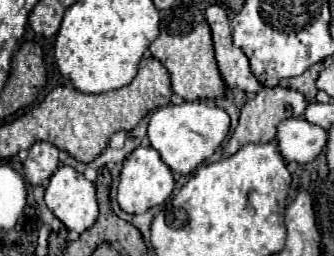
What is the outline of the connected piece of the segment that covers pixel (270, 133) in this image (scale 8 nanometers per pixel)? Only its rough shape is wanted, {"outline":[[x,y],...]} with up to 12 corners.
{"outline":[[263,86],[241,108],[225,156],[271,142],[279,122],[303,116],[307,98]]}

